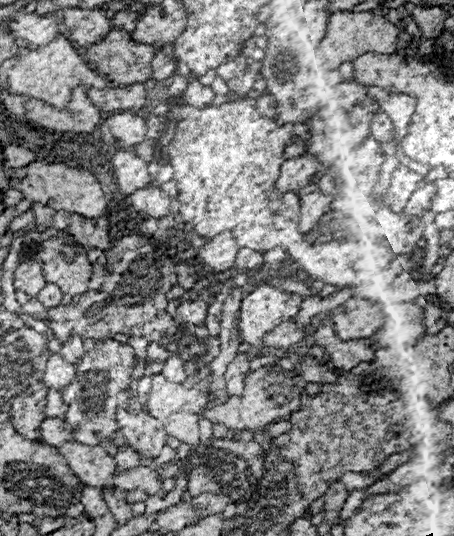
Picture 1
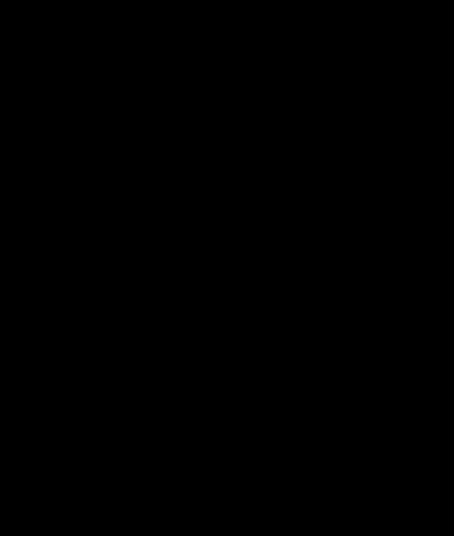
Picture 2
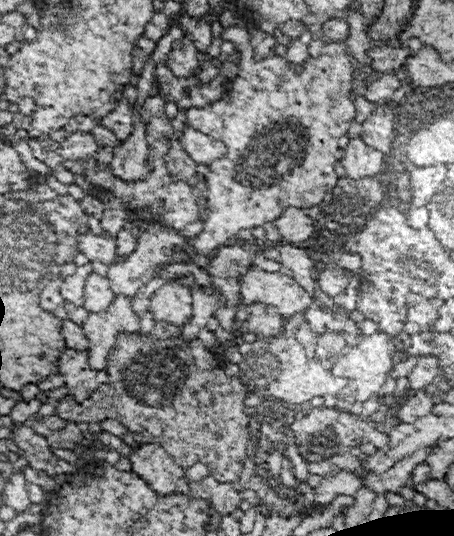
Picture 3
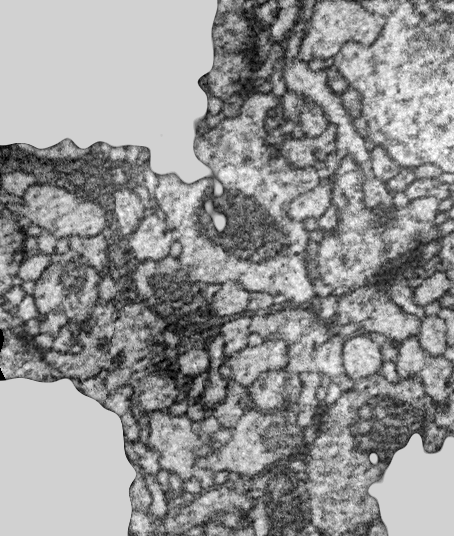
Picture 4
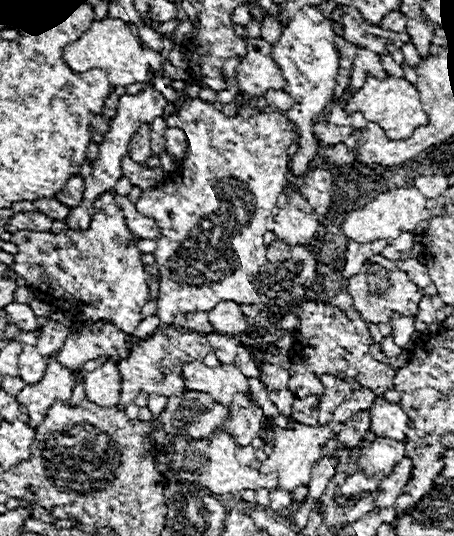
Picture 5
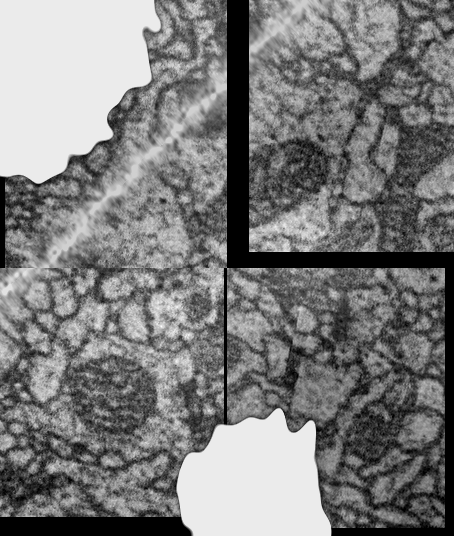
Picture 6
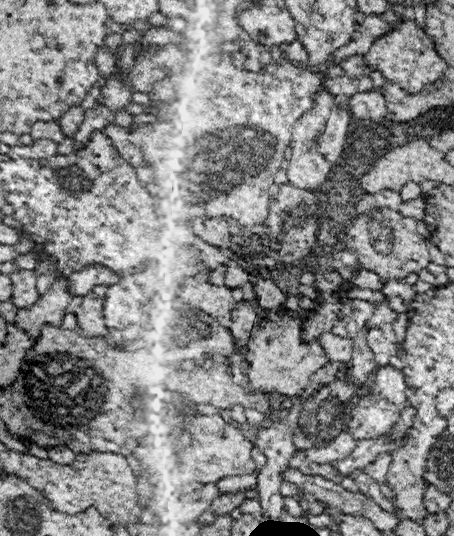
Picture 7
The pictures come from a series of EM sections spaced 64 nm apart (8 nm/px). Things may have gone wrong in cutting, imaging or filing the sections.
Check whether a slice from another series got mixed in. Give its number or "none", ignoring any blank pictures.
none

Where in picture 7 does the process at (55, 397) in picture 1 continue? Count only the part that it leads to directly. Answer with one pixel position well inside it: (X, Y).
(375, 416)

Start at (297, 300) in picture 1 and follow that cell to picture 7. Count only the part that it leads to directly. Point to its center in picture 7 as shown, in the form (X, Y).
(217, 300)

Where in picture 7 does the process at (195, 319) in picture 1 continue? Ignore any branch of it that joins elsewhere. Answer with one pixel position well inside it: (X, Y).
(269, 297)

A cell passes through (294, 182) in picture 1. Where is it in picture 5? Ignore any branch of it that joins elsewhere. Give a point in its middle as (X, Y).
(144, 229)

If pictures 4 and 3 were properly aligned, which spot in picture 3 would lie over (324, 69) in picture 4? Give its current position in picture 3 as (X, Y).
(166, 11)

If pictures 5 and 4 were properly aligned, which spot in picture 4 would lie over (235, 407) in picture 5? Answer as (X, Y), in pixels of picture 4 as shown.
(231, 387)

